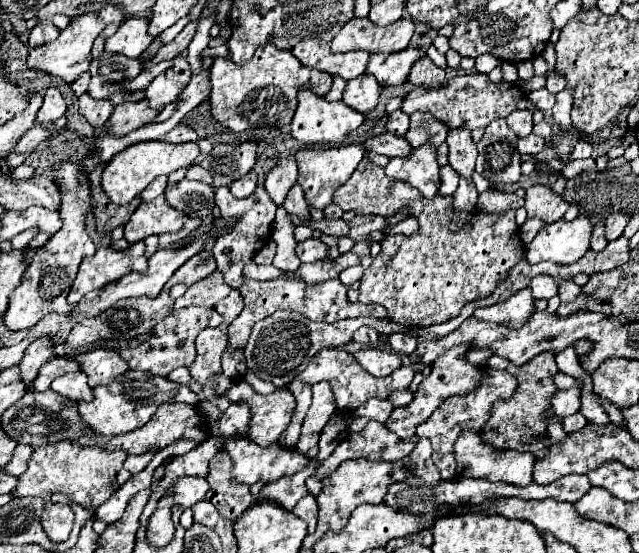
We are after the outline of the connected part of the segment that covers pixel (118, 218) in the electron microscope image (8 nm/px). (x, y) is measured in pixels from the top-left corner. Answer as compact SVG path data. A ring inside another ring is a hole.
M104 164L96 166L96 170L90 174L90 190L92 190L92 210L96 214L96 228L100 234L112 232L116 226L126 224L130 214L140 206L140 200L134 200L126 206L114 206L110 198L106 198L104 190L100 188L100 174Z

